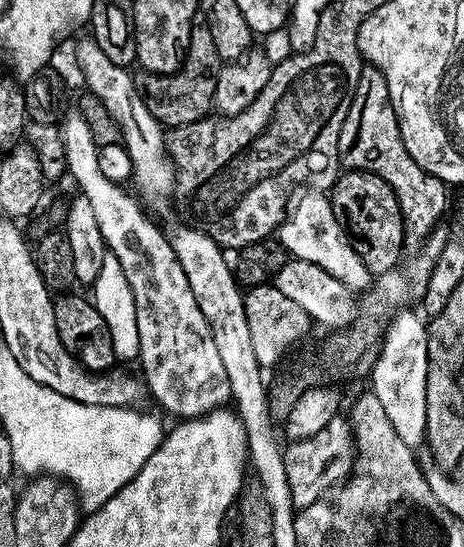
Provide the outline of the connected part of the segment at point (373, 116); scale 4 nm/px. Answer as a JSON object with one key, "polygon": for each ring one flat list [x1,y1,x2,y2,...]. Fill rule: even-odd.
{"polygon":[[365,66,357,78,357,90,339,135,339,162,343,166,355,165,362,171,377,174,391,187,403,215,403,239,408,245,421,243,434,230,435,223,447,208,448,185,417,166,409,150,405,150,399,119,391,105,389,86,381,70]]}

